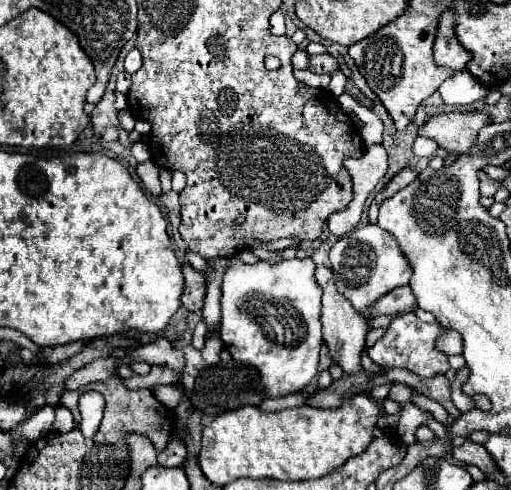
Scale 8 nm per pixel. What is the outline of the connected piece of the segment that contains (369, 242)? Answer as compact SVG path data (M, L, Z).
M365 225L357 227L351 233L343 235L329 253L331 269L335 275L335 285L339 293L351 301L351 305L365 313L375 301L379 301L387 291L393 291L395 287L409 285L411 279L411 267L407 259L403 261L403 253L399 251L399 245L395 243L395 237L387 231L383 231L379 225Z

